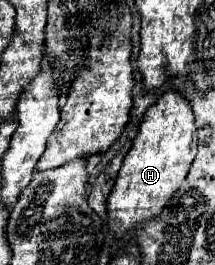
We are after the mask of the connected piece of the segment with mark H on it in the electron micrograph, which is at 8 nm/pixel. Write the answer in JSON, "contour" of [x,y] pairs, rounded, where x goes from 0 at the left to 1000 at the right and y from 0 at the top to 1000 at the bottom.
{"contour":[[[772,343],[660,442],[660,464],[642,472],[642,502],[614,532],[605,570],[586,577],[567,630],[540,668],[540,698],[502,743],[502,857],[530,887],[577,887],[623,849],[660,849],[660,834],[698,834],[716,804],[744,804],[772,758],[809,736],[828,698],[847,698],[902,592],[912,592],[912,472],[902,472],[902,426],[884,381],[828,351],[828,343]]]}

